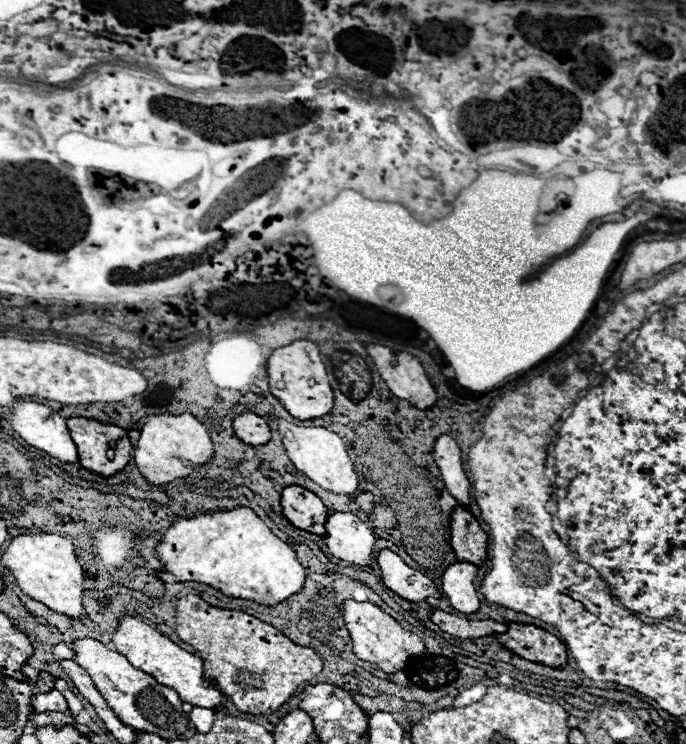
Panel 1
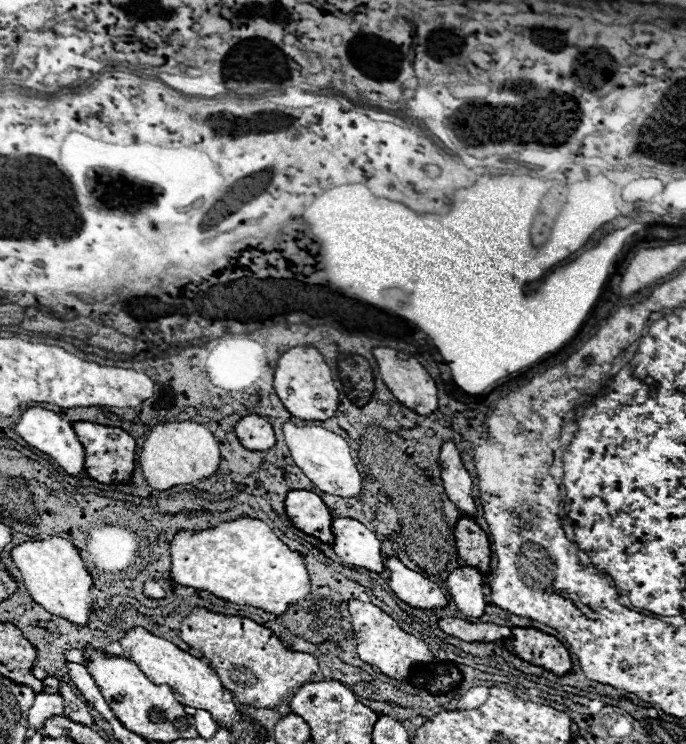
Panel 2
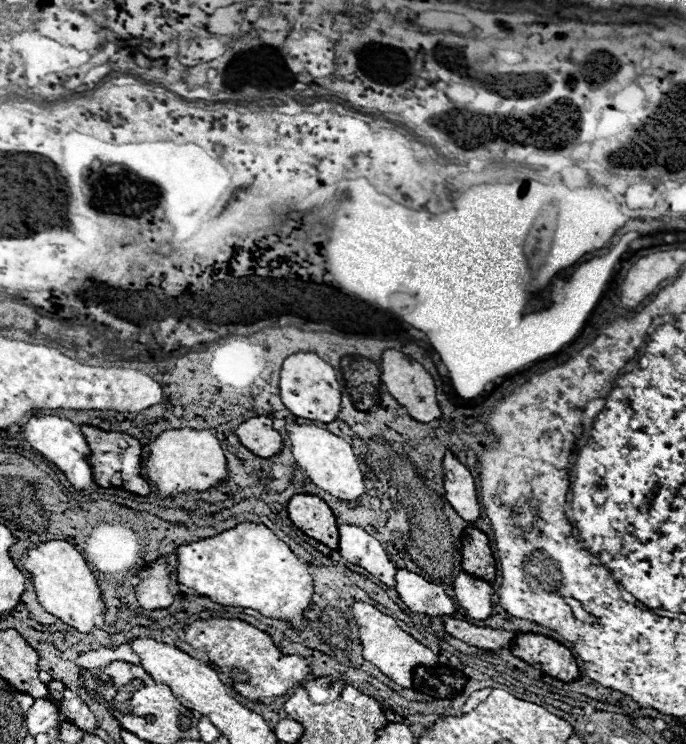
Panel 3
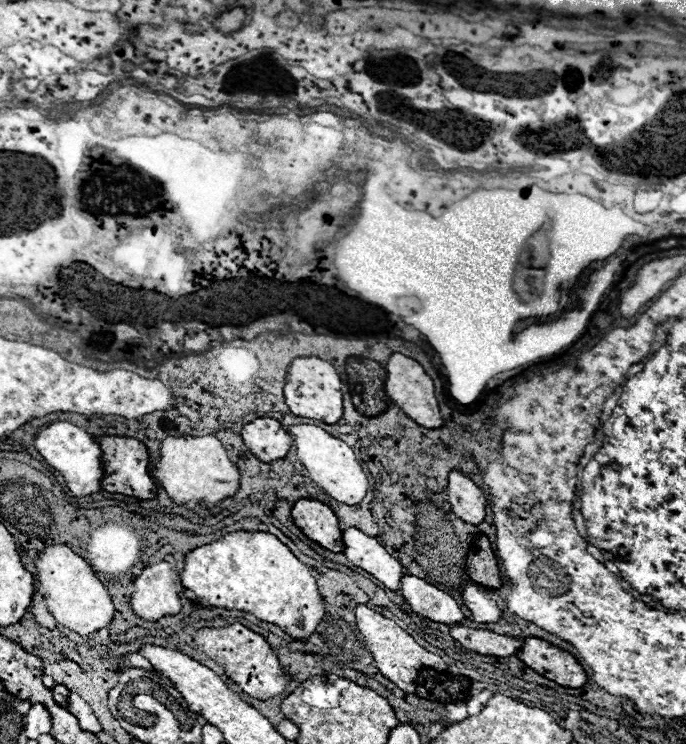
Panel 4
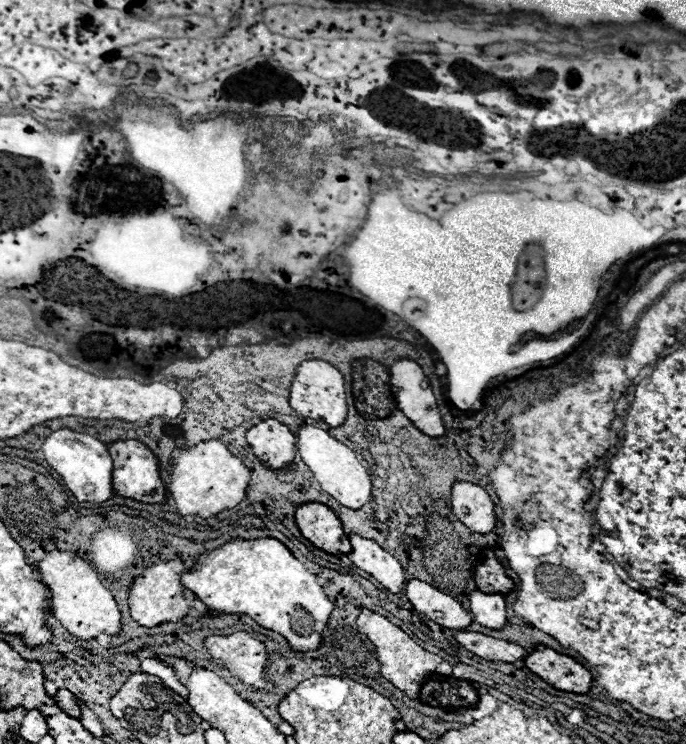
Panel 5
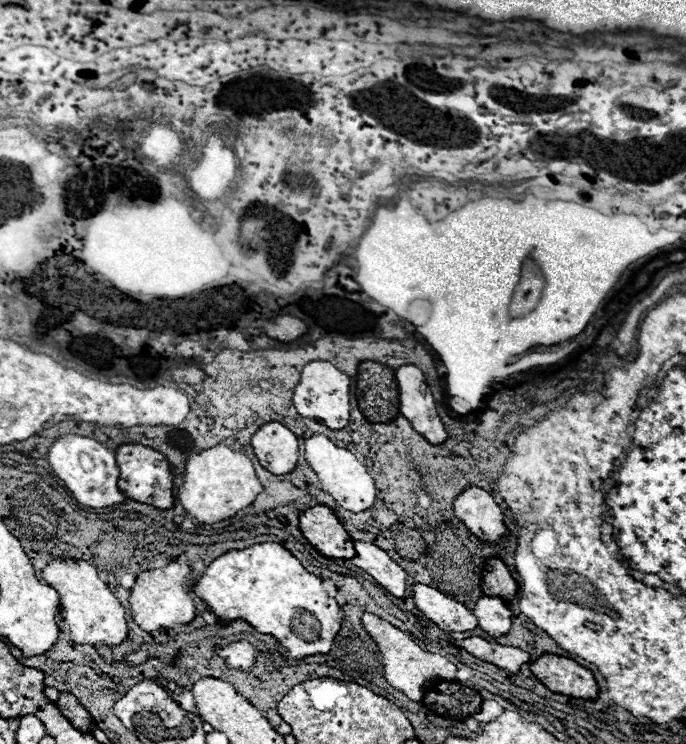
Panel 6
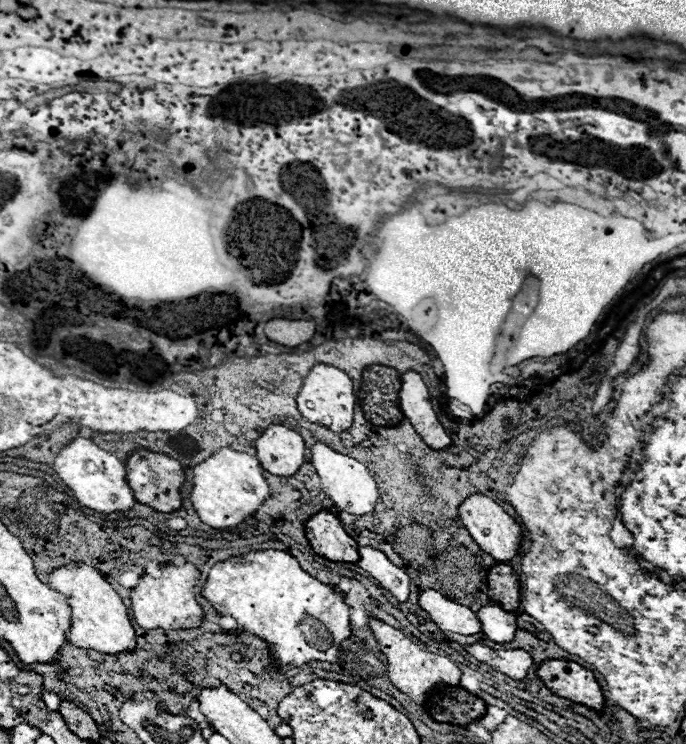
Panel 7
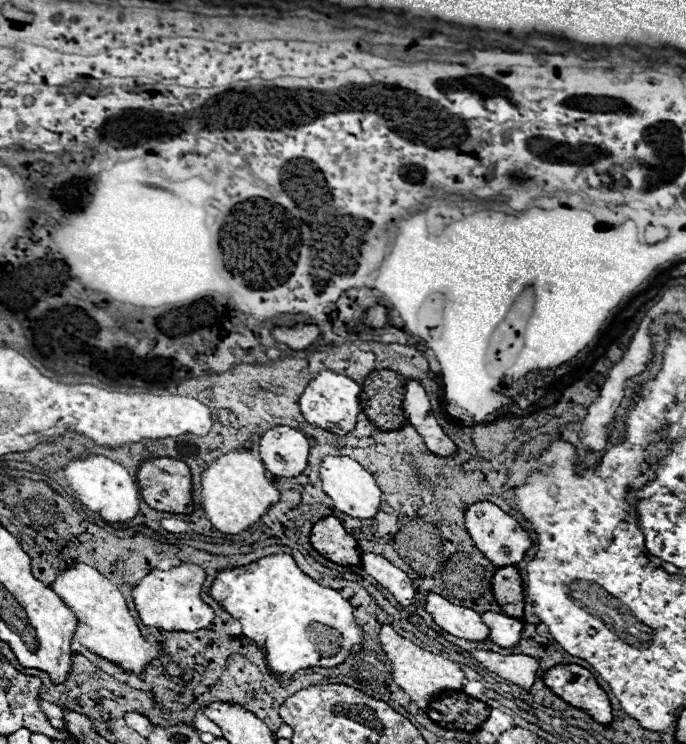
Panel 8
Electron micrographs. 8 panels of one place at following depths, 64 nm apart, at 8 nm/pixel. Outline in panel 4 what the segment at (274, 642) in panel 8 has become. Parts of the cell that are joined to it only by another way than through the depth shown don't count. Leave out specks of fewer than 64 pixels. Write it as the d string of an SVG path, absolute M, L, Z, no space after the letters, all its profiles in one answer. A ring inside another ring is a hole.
M238 530L190 550L184 558L180 582L206 604L226 610L246 610L260 620L268 618L268 622L280 626L292 638L306 640L324 616L324 604L320 602L312 570L268 532ZM174 564L146 566L134 580L132 610L144 620L158 620L168 614L178 614L182 602L176 590L178 572Z

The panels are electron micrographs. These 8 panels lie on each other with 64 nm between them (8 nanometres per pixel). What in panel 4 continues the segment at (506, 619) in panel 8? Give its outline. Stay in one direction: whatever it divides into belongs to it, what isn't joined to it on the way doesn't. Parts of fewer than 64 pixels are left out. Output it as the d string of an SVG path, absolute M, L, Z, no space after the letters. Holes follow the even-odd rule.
M466 582L464 590L462 590L462 602L474 616L472 620L476 620L476 622L488 624L488 622L496 622L500 618L500 608L498 608L500 592L498 590L484 588L476 582Z

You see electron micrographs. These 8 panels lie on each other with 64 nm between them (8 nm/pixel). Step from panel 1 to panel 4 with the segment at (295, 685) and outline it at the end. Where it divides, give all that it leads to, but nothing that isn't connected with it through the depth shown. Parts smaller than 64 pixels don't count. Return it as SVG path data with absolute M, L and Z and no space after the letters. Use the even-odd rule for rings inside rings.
M238 622L220 628L212 628L212 626L200 628L192 634L192 640L198 650L206 652L214 662L226 668L226 674L232 682L236 682L248 696L254 696L258 700L268 700L272 696L278 696L280 692L284 692L290 680L294 680L288 674L288 668L284 668L276 658L268 640Z

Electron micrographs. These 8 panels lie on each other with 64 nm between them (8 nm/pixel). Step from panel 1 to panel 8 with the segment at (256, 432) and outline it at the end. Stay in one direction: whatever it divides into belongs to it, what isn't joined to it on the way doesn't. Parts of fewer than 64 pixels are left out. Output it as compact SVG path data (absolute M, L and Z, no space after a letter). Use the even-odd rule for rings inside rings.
M274 426L260 438L262 464L274 476L302 474L308 466L308 450L308 438L290 426Z

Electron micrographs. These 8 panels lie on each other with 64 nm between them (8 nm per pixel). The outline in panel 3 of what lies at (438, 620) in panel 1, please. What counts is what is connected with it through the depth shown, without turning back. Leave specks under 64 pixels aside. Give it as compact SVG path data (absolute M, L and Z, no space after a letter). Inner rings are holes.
M444 618L444 630L450 636L454 636L470 646L478 646L478 648L486 648L486 650L508 648L512 638L516 638L514 632L494 630L488 626L472 626L460 618Z

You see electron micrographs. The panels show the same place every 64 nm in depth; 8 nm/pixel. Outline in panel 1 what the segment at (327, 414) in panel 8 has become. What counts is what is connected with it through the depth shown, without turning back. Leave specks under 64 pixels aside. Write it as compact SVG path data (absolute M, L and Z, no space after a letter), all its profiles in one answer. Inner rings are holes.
M294 340L288 346L276 348L268 358L268 382L270 392L280 404L298 420L314 420L328 414L334 406L334 392L328 382L326 366L318 352L318 346L310 340Z

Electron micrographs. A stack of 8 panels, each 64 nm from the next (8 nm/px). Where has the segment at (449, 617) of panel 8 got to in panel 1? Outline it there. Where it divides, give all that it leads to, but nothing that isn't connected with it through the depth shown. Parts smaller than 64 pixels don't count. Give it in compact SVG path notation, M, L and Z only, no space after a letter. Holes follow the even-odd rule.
M384 548L378 552L376 562L382 574L382 582L400 598L410 602L420 602L426 600L428 596L440 598L440 592L436 590L434 582L422 572L406 566L396 552Z

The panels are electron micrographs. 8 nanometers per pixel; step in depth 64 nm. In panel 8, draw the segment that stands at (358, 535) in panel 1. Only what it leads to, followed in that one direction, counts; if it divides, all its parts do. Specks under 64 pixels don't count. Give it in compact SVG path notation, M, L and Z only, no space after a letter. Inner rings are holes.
M364 552L362 554L362 568L376 578L376 582L380 586L384 586L388 592L392 592L392 596L402 604L408 606L416 594L412 580L408 578L406 572L402 572L400 568L396 568L394 564L390 564L384 556L374 554L374 552Z

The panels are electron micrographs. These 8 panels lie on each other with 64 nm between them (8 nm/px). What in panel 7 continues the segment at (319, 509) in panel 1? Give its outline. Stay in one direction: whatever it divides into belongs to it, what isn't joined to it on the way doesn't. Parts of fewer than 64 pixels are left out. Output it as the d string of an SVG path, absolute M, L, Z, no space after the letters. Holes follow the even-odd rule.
M328 510L312 514L304 524L304 532L312 548L328 560L356 562L360 558L358 544L346 534L342 522Z

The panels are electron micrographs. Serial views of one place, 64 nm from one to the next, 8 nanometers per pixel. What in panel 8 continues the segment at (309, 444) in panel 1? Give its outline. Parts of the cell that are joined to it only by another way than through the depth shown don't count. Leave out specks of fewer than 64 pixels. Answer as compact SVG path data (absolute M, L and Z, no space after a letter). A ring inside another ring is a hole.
M324 456L322 464L320 464L320 480L322 480L322 488L324 492L332 498L332 504L336 510L352 516L352 518L374 518L378 508L380 508L380 488L376 486L372 474L358 464L356 460L348 458L348 456Z

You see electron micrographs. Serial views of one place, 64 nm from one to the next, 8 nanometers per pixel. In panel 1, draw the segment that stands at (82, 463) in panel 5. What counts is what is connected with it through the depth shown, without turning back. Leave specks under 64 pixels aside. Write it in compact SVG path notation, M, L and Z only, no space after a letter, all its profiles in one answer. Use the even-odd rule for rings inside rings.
M18 400L10 412L10 426L30 446L48 452L62 462L78 462L78 450L70 438L66 422L52 408Z

